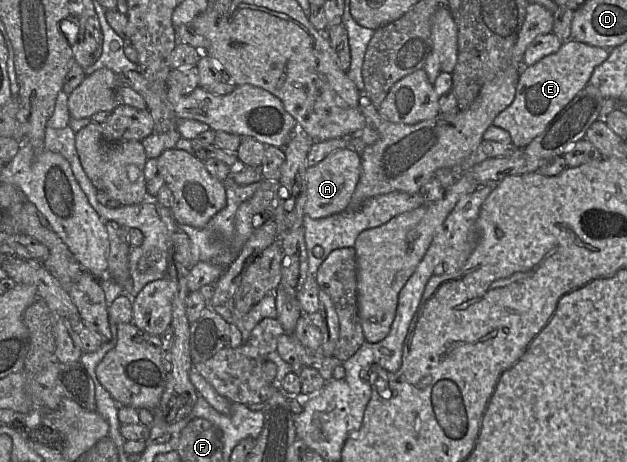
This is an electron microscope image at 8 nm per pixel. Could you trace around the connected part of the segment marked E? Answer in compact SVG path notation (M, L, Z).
M569 39L557 52L531 66L522 67L514 100L494 118L492 125L506 130L511 143L523 149L588 84L594 69L608 58L609 51Z

